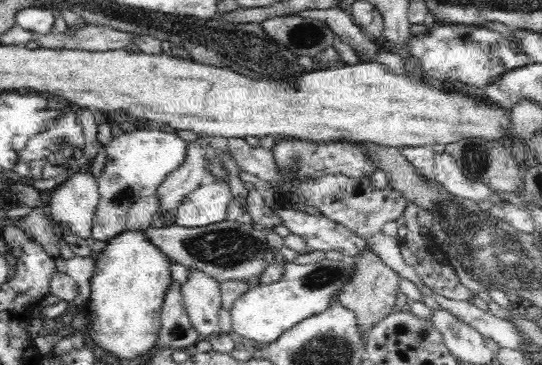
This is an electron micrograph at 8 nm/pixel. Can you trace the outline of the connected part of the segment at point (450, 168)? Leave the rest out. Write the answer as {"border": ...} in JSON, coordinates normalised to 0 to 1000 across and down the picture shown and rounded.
{"border":[[[825,414],[801,422],[804,449],[804,479],[801,493],[819,510],[836,537],[860,542],[884,553],[886,548],[904,545],[913,562],[935,556],[913,532],[902,510],[891,499],[863,490],[843,452],[843,441]]]}

